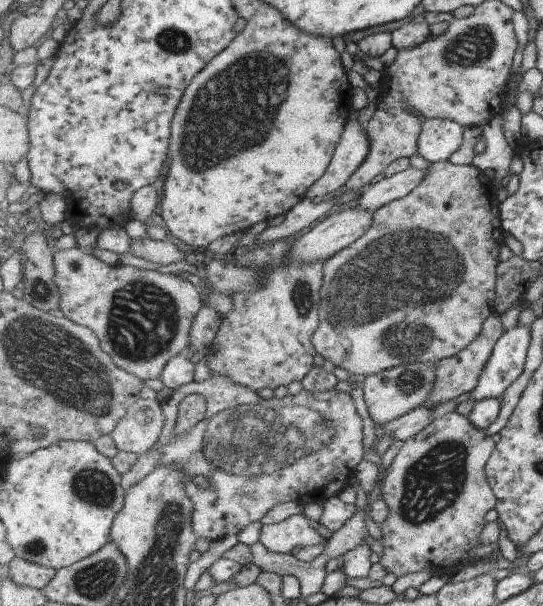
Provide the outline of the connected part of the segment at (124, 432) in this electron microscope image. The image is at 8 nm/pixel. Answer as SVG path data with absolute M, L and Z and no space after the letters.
M141 398L112 435L121 451L139 456L159 442L166 420L163 401Z

